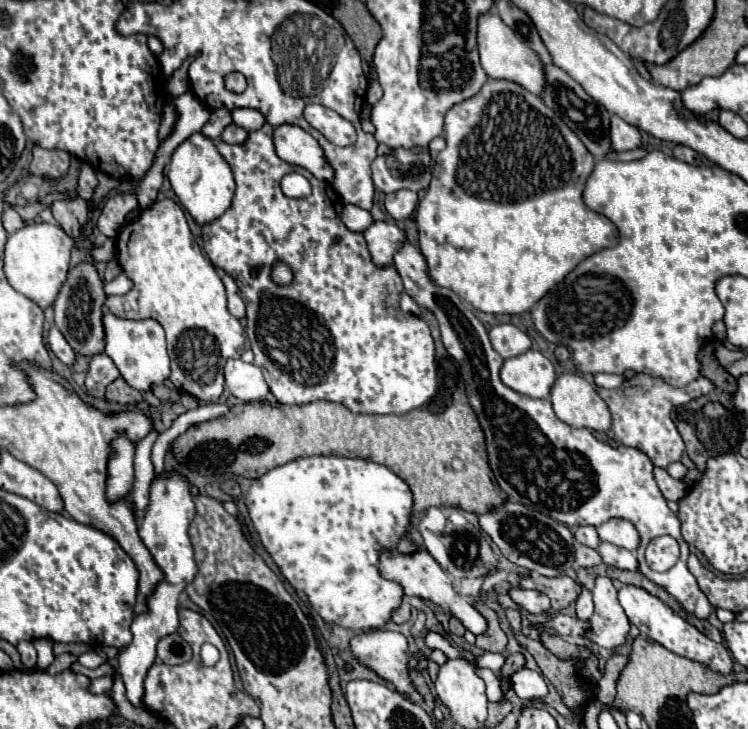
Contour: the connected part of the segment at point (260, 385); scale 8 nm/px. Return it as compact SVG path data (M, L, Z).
M228 359L224 365L224 375L228 391L242 403L264 401L270 391L262 369L252 363L244 363L242 359Z

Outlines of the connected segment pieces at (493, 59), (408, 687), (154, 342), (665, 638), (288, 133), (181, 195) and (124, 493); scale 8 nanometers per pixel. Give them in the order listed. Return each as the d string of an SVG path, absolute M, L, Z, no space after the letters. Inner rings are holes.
M486 13L478 21L478 51L480 51L480 61L484 71L488 73L490 79L506 79L522 85L530 93L540 95L544 91L544 65L540 65L540 57L524 45L514 31L504 25L504 21L498 15Z
M396 631L362 633L350 641L350 647L360 663L372 667L382 679L388 679L396 691L404 693L408 699L416 703L422 699L406 673L408 643L402 633Z
M104 311L104 331L106 331L106 353L116 363L124 381L138 389L148 391L152 383L162 383L170 375L170 359L166 353L164 329L154 319L130 321Z
M624 585L618 591L618 599L620 599L622 609L626 611L626 617L630 619L632 625L636 625L640 629L642 637L650 637L656 643L660 643L662 647L666 647L668 651L672 651L680 657L698 661L698 663L706 665L708 669L712 669L714 673L720 673L720 675L732 673L732 657L724 645L714 643L710 637L700 633L694 625L690 625L686 619L676 615L668 605L664 605L658 597L650 595L646 589L640 589L634 585Z
M278 125L274 127L274 147L276 153L282 161L298 165L308 169L316 179L332 183L334 179L334 171L328 165L324 151L320 149L318 141L306 133L304 129L300 129L298 125Z
M200 131L190 135L172 153L168 179L172 183L176 197L182 203L182 207L194 217L194 221L198 225L204 225L204 223L218 219L228 209L232 195L234 195L234 189L236 189L230 165L224 161L220 151L216 149L216 143L208 137L204 137Z
M118 433L110 443L112 453L108 461L108 479L106 479L106 497L110 503L128 499L134 487L134 451L136 443L130 441L124 433Z

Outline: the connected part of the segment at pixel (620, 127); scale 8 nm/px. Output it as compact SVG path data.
M612 115L612 127L610 127L610 135L612 135L612 147L616 151L630 151L630 149L636 149L640 147L642 143L642 137L640 137L640 131L626 123L624 119Z

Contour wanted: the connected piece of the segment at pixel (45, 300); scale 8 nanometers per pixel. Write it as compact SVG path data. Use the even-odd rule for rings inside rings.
M34 223L24 225L16 233L8 237L4 251L4 273L8 283L32 299L38 307L46 309L54 303L62 283L66 281L66 273L70 267L70 251L74 247L72 237L68 237L60 227L50 223Z

